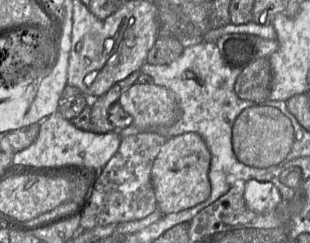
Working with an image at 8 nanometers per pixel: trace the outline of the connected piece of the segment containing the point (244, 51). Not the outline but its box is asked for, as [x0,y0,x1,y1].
[216,33,279,71]

